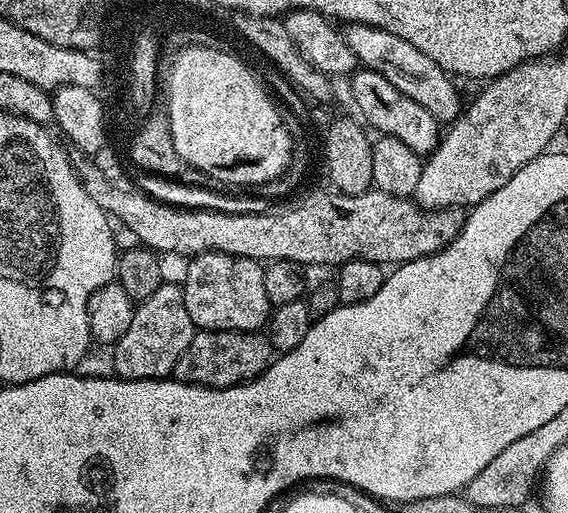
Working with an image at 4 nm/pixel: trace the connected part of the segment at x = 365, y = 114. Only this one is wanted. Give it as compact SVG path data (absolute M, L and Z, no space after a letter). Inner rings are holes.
M358 69L353 72L351 82L353 103L358 111L356 114L370 128L373 126L381 135L399 137L399 141L403 141L403 145L407 145L407 149L411 149L416 155L425 157L434 151L439 142L439 124L435 117L431 117L431 113L427 113L427 109L423 109L423 105L415 105L415 101L407 97L407 93L399 93L399 89L395 89L395 85L391 85L391 81L387 81L387 77L383 77L378 71Z

